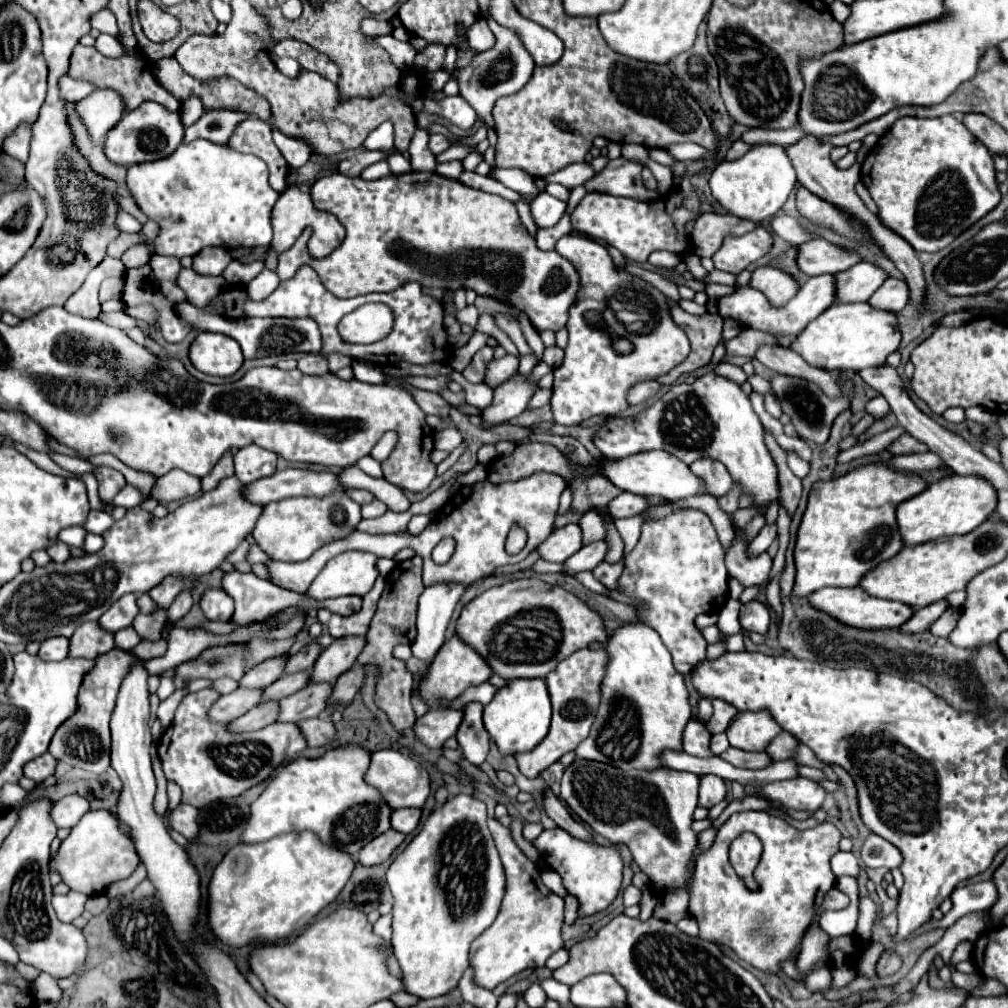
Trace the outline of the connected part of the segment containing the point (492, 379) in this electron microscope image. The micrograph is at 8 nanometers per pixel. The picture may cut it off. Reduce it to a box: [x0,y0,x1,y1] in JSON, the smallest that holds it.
[485,355,519,389]

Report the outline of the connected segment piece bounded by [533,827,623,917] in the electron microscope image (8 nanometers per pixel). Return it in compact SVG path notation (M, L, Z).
M559 827L543 829L543 833L533 841L533 845L539 851L539 855L545 859L545 863L561 875L563 887L567 889L567 893L577 897L579 917L605 911L615 901L621 889L621 871L623 871L623 861L617 847L583 843Z

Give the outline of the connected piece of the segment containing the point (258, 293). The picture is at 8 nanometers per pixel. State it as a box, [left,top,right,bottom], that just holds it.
[245,269,279,301]

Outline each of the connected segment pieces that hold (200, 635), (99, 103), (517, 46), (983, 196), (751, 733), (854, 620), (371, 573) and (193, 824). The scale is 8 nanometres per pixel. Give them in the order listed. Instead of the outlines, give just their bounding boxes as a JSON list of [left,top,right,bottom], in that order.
[[145,625,217,675],[75,89,125,141],[459,27,535,131],[861,115,1001,253],[727,711,781,751],[809,587,913,629],[307,551,379,599],[169,805,199,839]]

